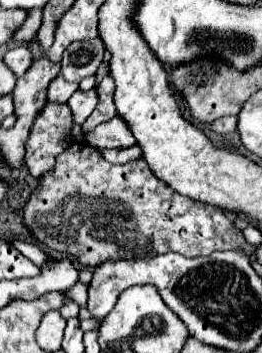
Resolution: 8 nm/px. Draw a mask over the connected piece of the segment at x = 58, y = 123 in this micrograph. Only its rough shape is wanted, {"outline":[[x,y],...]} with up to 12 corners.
{"outline":[[46,103],[26,141],[38,179],[70,143],[68,103]]}

